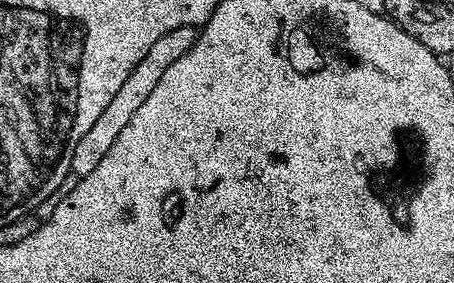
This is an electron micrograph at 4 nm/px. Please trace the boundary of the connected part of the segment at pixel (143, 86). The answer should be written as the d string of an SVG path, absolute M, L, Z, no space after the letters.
M188 26L168 30L168 34L160 37L153 44L152 50L148 50L148 54L144 54L144 58L140 58L136 70L132 70L132 74L128 74L128 79L120 86L120 90L116 90L112 102L108 102L108 106L100 114L100 118L96 118L96 123L84 133L84 138L80 138L80 142L76 142L76 150L72 150L71 172L81 178L92 174L92 170L96 170L96 166L100 166L100 158L104 158L104 154L108 154L108 150L112 150L116 138L120 138L120 130L124 130L124 126L128 126L132 114L136 114L138 107L148 99L148 94L152 94L152 89L155 88L156 82L160 82L164 70L168 70L168 66L172 66L172 62L176 62L176 58L184 58L184 54L188 54L188 50L192 50L198 33L198 28L189 28Z

